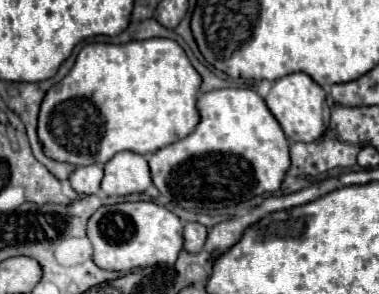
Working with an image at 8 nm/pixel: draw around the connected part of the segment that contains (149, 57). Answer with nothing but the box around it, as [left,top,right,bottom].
[37,37,201,165]

